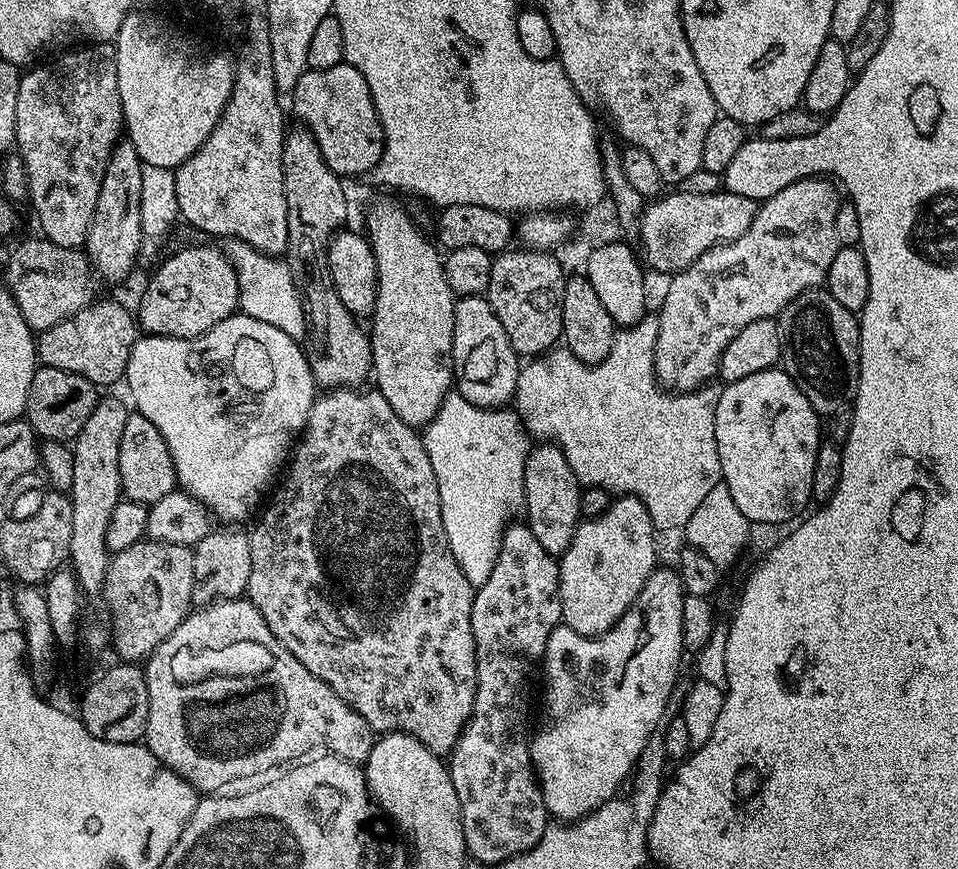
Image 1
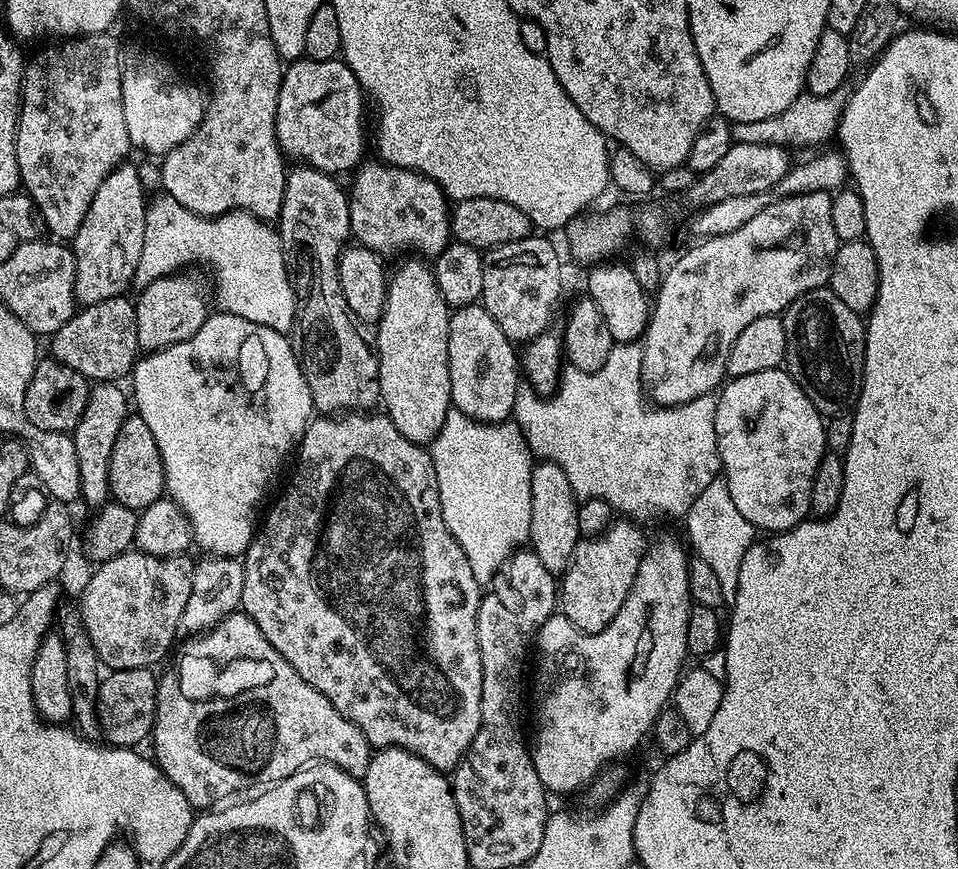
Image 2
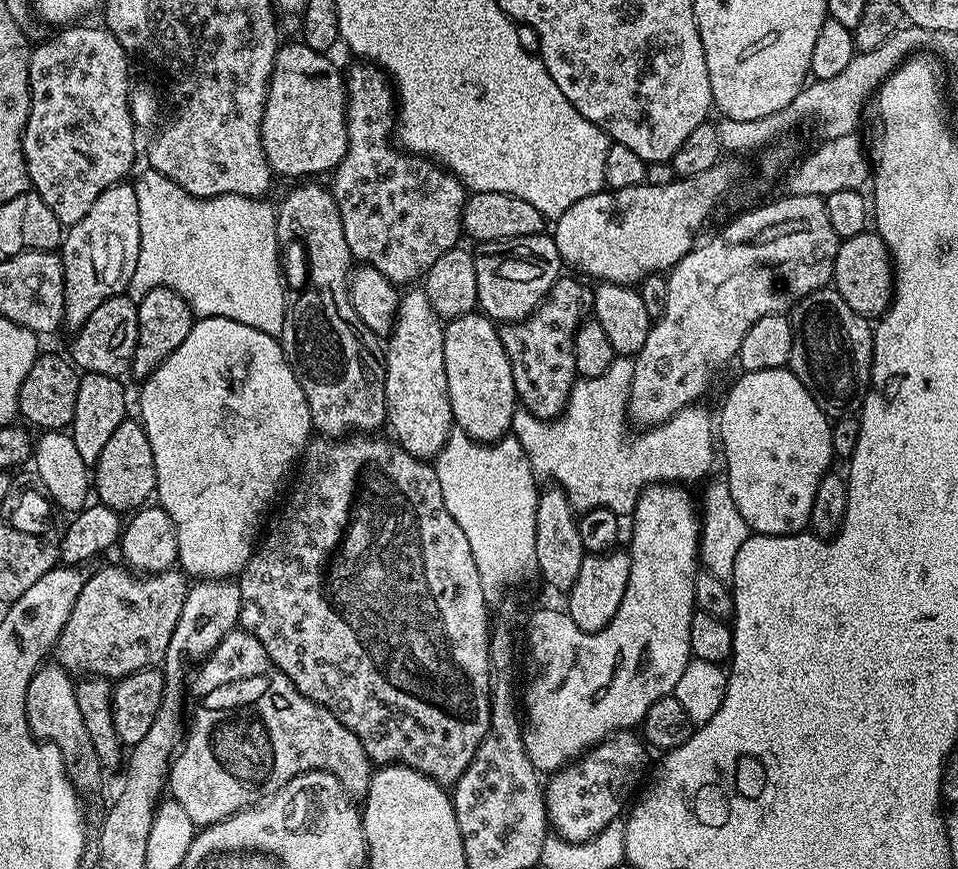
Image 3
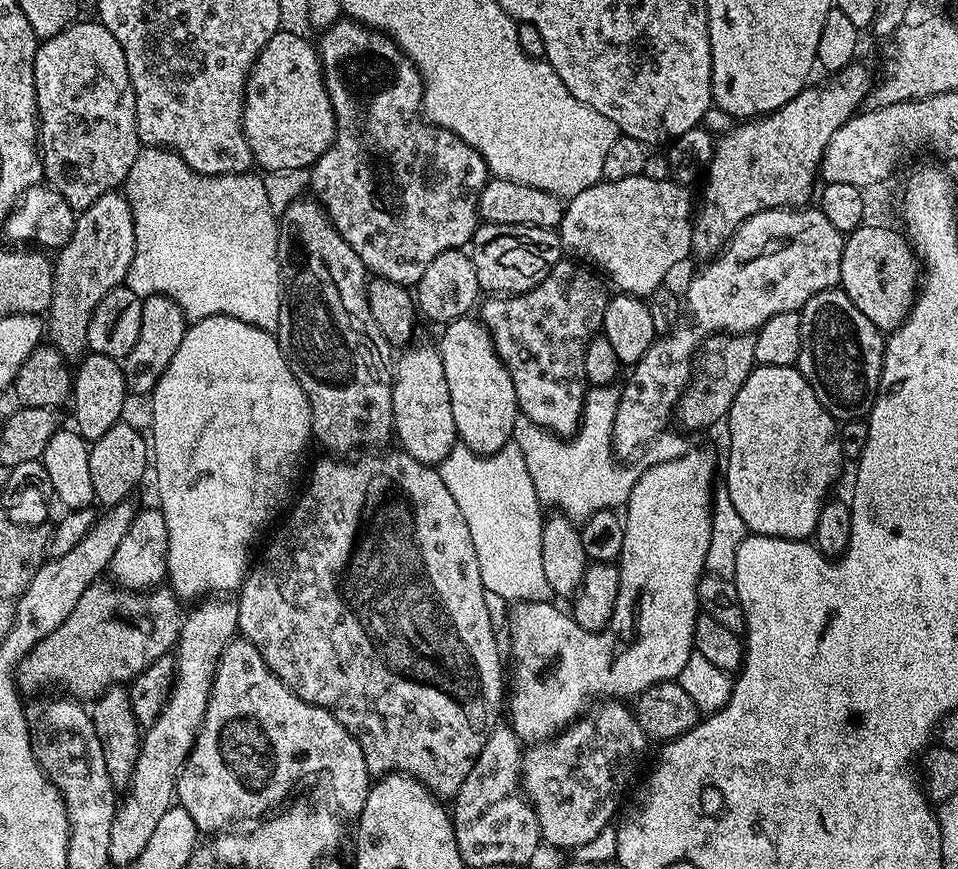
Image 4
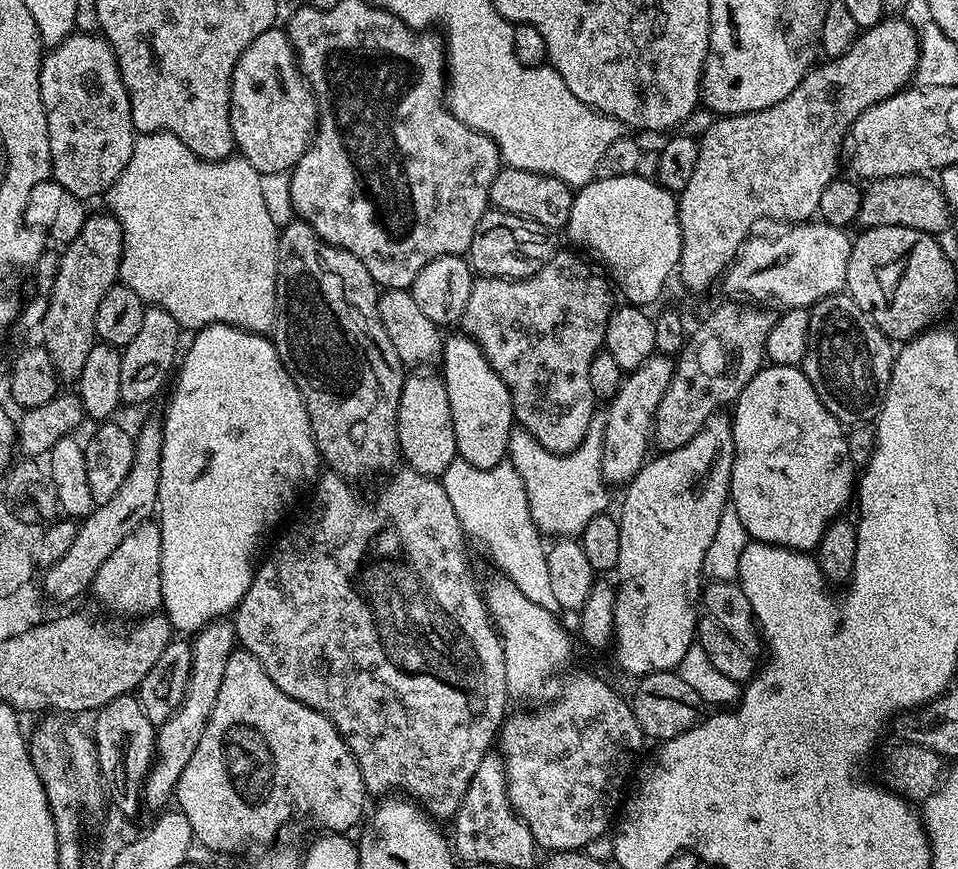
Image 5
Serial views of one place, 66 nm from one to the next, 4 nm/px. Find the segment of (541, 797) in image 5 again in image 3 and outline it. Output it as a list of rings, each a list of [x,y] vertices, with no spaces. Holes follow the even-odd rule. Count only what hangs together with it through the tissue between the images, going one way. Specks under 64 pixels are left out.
[[[635,731],[613,732],[596,747],[589,748],[579,760],[549,775],[543,785],[544,805],[548,811],[549,825],[555,833],[577,844],[594,838],[606,830],[606,826],[617,823],[629,803],[628,795],[632,787],[639,782],[648,764],[644,748],[645,741]]]

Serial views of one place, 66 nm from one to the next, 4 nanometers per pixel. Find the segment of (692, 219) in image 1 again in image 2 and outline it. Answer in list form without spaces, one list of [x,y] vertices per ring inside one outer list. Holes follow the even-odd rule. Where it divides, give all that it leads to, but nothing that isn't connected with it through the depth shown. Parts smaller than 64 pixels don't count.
[[[820,150],[812,156],[809,160],[804,160],[801,164],[793,163],[789,167],[788,173],[783,176],[779,182],[774,185],[770,190],[758,191],[756,194],[744,194],[738,195],[733,198],[724,198],[718,203],[710,204],[708,207],[701,209],[694,220],[694,228],[700,233],[700,236],[720,236],[723,233],[732,233],[739,226],[744,225],[750,219],[768,206],[773,205],[776,200],[781,200],[787,196],[797,196],[798,194],[806,194],[807,192],[826,192],[829,194],[835,193],[837,190],[845,187],[849,183],[850,175],[848,173],[848,163],[845,162],[843,155],[839,151],[833,150],[833,152],[824,152],[828,150]]]

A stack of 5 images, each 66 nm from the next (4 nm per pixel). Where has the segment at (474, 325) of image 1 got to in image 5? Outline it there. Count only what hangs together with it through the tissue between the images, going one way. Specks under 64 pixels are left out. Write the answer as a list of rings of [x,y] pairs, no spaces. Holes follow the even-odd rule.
[[[463,334],[444,336],[443,364],[442,379],[446,398],[450,398],[459,459],[479,468],[493,468],[505,463],[508,439],[514,427],[512,395],[506,382],[502,382],[500,375],[492,369],[480,347]]]

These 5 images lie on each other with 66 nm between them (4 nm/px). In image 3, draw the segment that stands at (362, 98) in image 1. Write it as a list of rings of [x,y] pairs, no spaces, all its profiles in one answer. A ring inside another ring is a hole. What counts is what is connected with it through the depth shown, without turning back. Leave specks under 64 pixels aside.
[[[284,42],[276,49],[260,123],[262,150],[277,177],[316,178],[319,172],[335,170],[348,149],[346,80],[325,53],[295,43]]]

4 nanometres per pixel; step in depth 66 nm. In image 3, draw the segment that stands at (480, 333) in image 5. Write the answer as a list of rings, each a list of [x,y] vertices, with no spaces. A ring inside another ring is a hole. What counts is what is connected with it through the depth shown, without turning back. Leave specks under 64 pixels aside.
[[[568,274],[561,275],[556,285],[548,291],[544,303],[527,320],[504,324],[499,329],[500,341],[510,358],[510,370],[514,374],[516,399],[522,405],[523,411],[534,414],[539,420],[556,420],[564,413],[572,386],[578,379],[574,366],[574,338],[592,307],[592,292],[583,284],[585,281],[580,280],[571,280]]]

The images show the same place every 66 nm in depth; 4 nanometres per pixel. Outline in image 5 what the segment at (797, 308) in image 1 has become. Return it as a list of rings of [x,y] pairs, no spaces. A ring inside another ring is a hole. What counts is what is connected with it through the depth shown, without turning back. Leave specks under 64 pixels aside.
[[[847,294],[822,298],[813,304],[808,314],[808,352],[804,355],[802,370],[814,386],[818,398],[845,426],[855,426],[875,421],[884,405],[884,395],[890,386],[894,359],[894,344],[887,334],[853,302]]]

